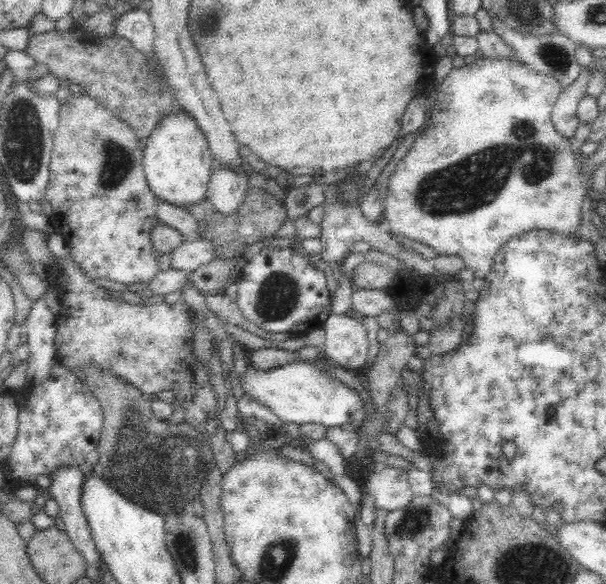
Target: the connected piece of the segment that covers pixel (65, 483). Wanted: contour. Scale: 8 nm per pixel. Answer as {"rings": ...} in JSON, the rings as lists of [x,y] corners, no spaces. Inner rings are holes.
{"rings":[[[65,466],[57,470],[50,478],[52,478],[52,482],[50,487],[48,487],[48,493],[50,494],[50,498],[55,499],[59,505],[59,517],[66,524],[66,533],[72,541],[74,548],[84,556],[88,565],[96,568],[100,567],[100,565],[105,565],[91,535],[88,520],[86,520],[86,516],[82,511],[82,502],[80,501],[82,499],[82,483],[85,482],[85,475],[76,466]]]}

